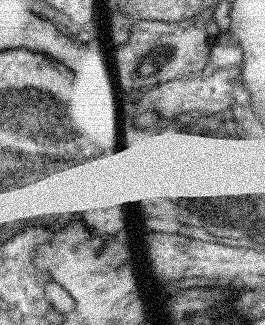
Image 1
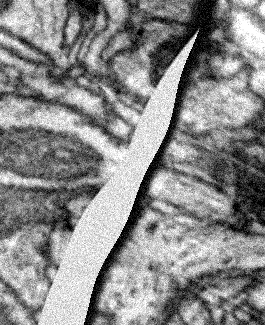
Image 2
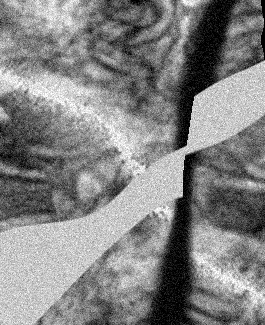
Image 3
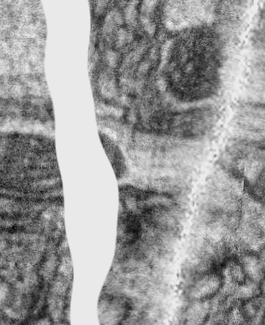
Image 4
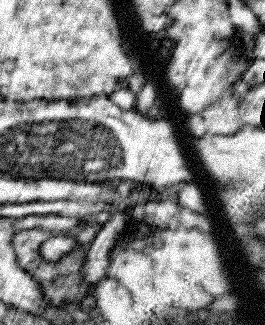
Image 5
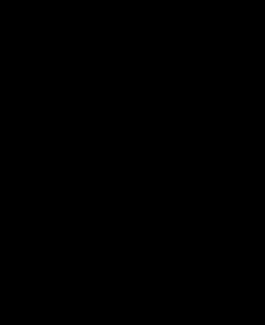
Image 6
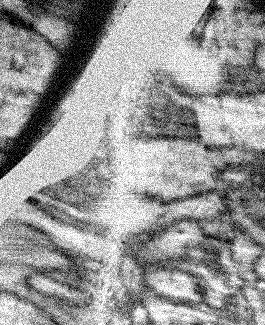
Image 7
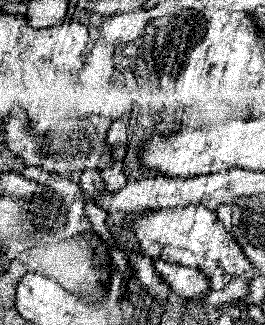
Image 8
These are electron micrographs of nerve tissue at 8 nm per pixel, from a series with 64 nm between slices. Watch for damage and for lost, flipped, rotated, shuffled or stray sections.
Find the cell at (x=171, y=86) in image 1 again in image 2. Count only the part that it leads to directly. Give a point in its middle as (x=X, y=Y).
(x=215, y=102)

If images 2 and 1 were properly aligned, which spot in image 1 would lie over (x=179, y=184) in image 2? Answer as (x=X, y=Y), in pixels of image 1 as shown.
(x=150, y=204)

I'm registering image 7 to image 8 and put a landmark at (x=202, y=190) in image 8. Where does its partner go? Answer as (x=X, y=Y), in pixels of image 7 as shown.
(x=197, y=205)

